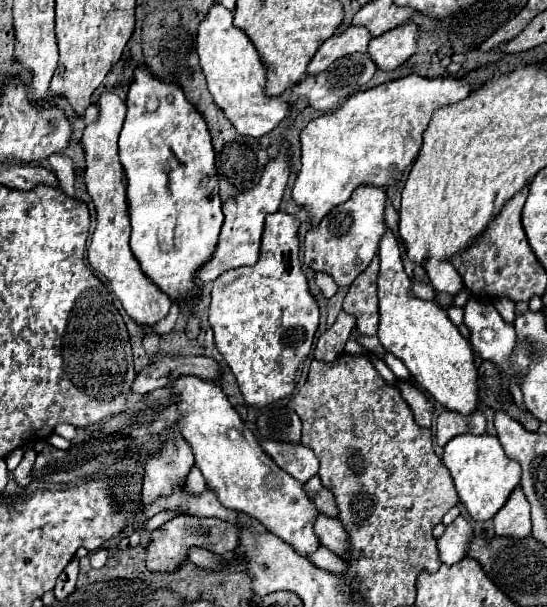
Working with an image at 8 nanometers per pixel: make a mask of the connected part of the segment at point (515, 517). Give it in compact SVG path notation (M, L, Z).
M516 487L504 507L494 515L494 531L502 537L528 537L530 535L530 505L520 487Z

